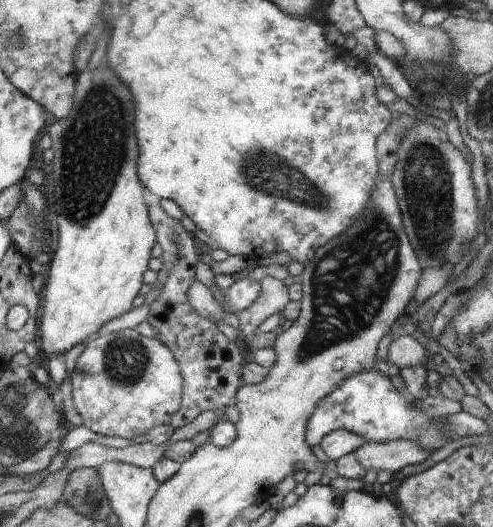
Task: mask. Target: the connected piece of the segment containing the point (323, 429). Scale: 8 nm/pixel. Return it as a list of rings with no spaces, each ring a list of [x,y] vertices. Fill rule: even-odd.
[[[377,369],[354,373],[342,381],[328,397],[324,397],[306,424],[306,445],[320,445],[322,438],[332,431],[344,429],[356,433],[368,443],[388,443],[396,439],[410,439],[420,445],[426,453],[442,449],[444,441],[444,419],[428,417],[422,413],[409,393],[400,393]]]

